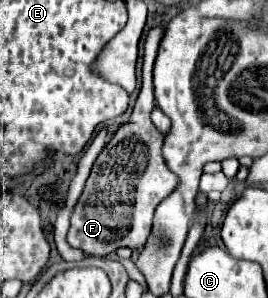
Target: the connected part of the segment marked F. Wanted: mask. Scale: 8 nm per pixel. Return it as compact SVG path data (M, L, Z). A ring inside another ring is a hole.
M163 27L149 31L145 39L143 61L143 87L139 91L131 121L119 127L113 139L97 157L87 185L71 213L71 227L67 241L73 249L81 249L89 257L105 257L119 247L143 249L153 225L155 207L177 187L179 177L165 167L161 157L163 135L151 123L151 109L155 107L153 95L153 63L163 37Z

